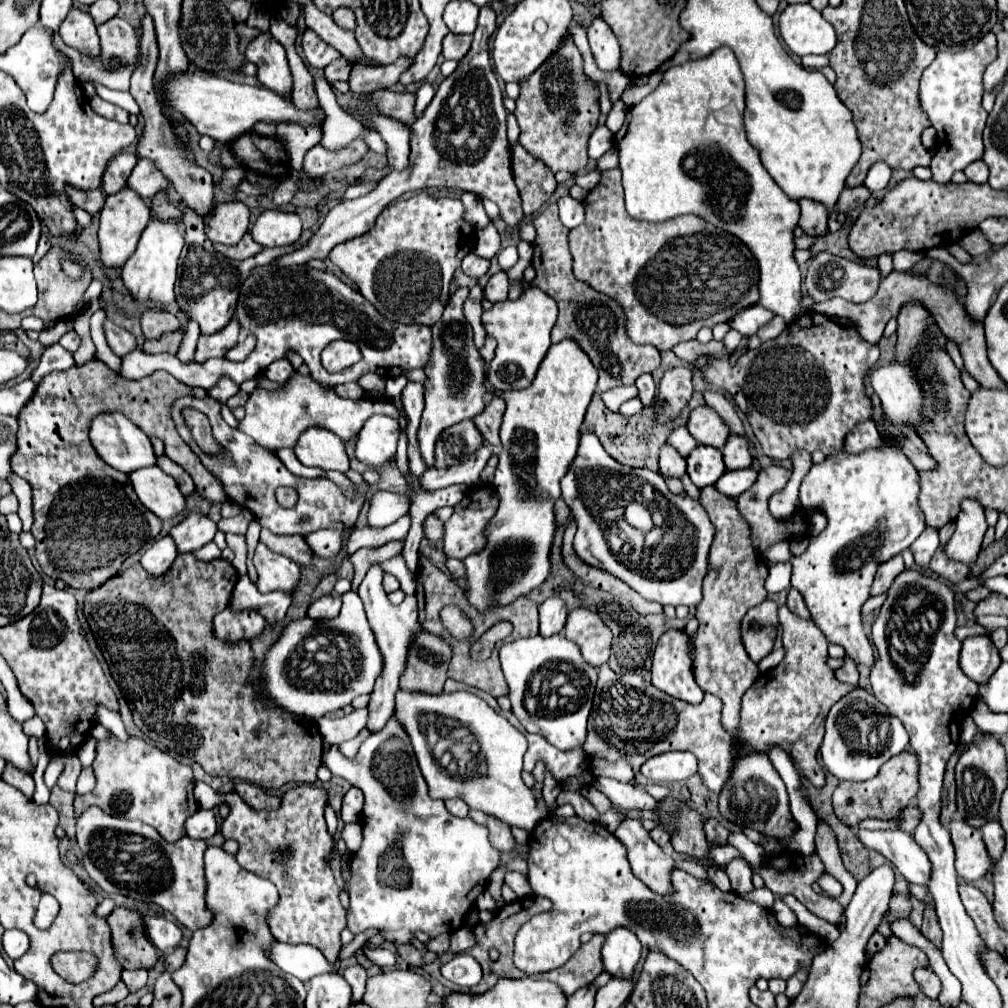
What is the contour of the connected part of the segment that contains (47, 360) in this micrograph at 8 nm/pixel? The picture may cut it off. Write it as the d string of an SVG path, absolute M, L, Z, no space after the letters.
M53 344L43 352L43 356L39 360L39 366L31 372L31 380L35 384L39 384L45 374L55 372L55 370L67 370L71 366L75 366L73 354L69 350L65 350L61 344Z

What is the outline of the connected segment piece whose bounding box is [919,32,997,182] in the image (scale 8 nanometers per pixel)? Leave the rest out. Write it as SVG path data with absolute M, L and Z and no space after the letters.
M989 32L981 38L971 50L963 52L939 52L933 64L921 76L919 100L923 112L929 116L937 136L941 140L935 146L935 154L931 160L933 180L949 182L955 170L963 170L967 164L983 158L983 128L987 120L987 112L981 106L983 98L983 72L997 58L997 40L995 34Z

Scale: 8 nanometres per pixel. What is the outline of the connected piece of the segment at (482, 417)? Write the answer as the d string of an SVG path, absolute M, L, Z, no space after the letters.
M493 396L491 402L485 406L485 410L473 418L473 422L477 424L483 438L493 446L501 446L499 428L501 428L503 412L505 412L505 402L499 396Z

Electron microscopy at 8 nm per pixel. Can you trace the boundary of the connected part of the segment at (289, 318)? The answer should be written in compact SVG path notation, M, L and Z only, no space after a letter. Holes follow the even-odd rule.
M263 266L253 270L249 280L245 280L245 284L241 286L237 302L237 320L241 322L243 328L247 328L257 336L257 346L245 358L245 362L229 362L221 358L221 360L207 360L201 364L199 362L183 364L173 354L153 356L135 348L129 354L125 354L125 358L121 358L119 376L127 380L139 380L157 370L165 370L187 386L199 386L209 390L223 376L231 378L235 384L251 380L259 374L259 370L263 372L271 362L285 358L289 350L295 350L309 366L313 380L333 388L339 384L357 382L367 372L379 370L379 374L383 376L403 376L415 368L425 368L433 350L431 328L417 324L405 326L401 322L387 320L373 308L373 304L361 292L353 290L335 274L313 268L305 270L305 268ZM347 338L359 344L363 358L351 368L345 368L341 372L327 372L319 360L323 348L333 340L347 340Z

